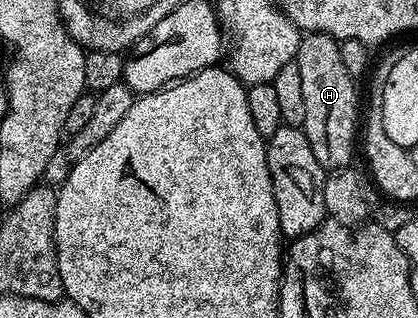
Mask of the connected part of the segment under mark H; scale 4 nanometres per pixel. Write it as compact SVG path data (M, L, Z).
M305 33L299 43L297 52L299 75L303 75L303 104L307 115L303 126L307 135L307 143L311 143L311 151L315 151L315 159L326 171L344 169L353 157L353 144L359 141L359 113L357 117L357 85L358 82L347 75L347 66L343 63L341 42L326 33Z

